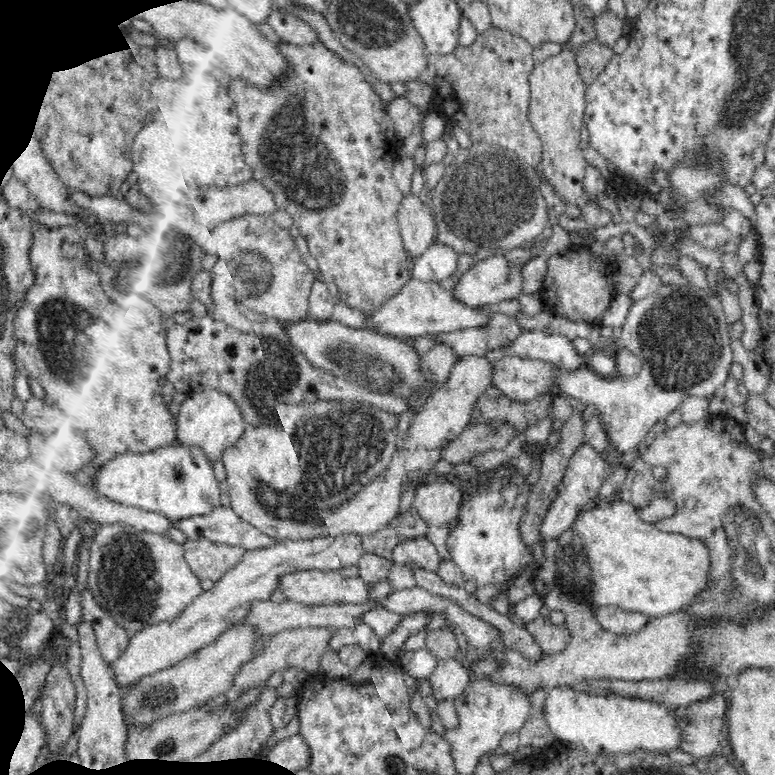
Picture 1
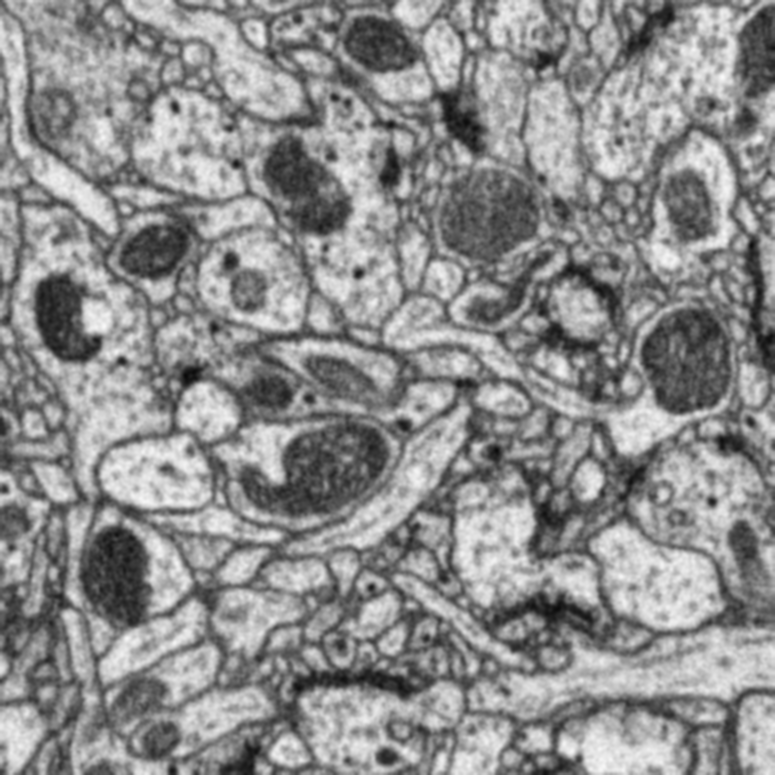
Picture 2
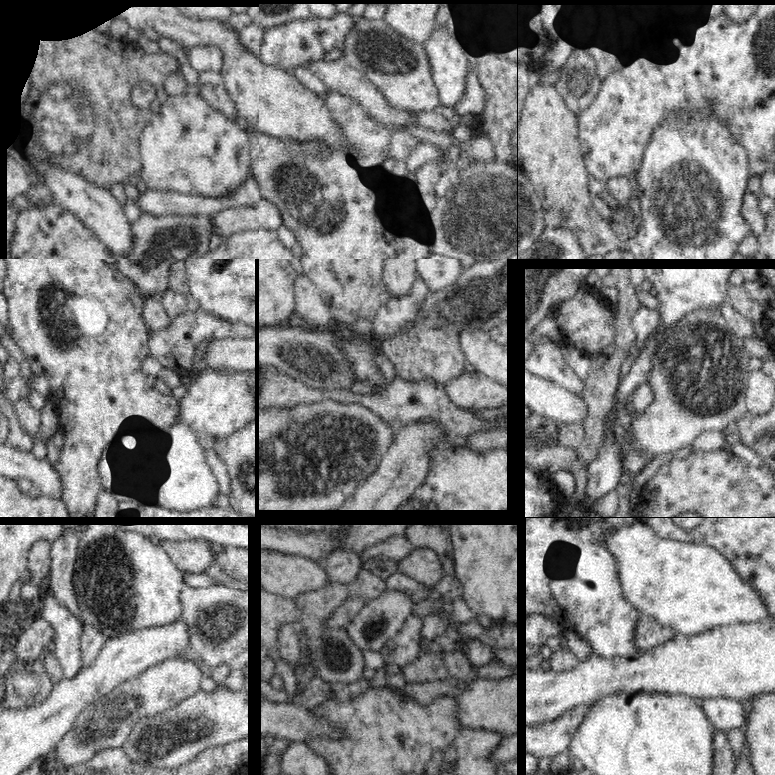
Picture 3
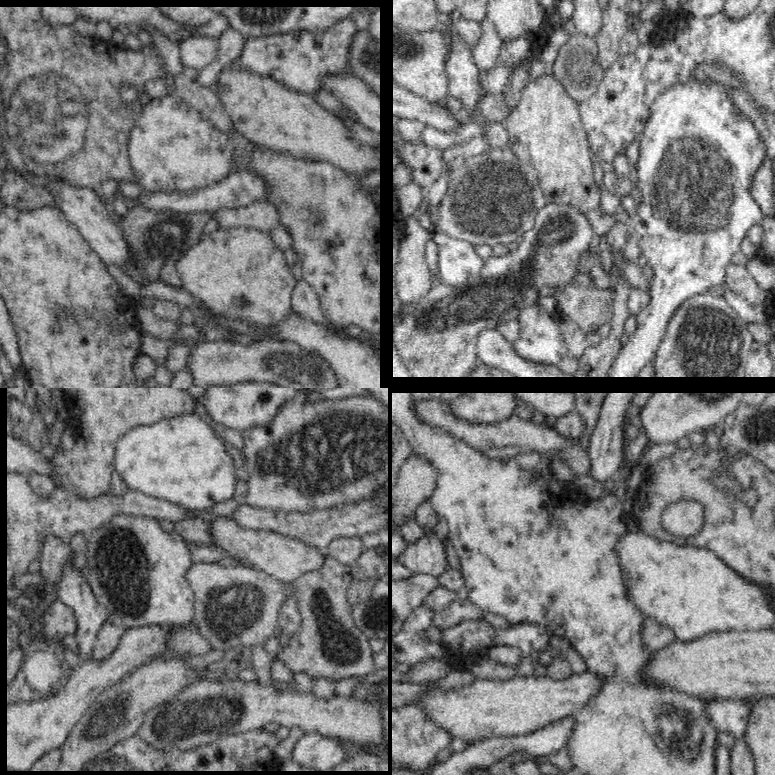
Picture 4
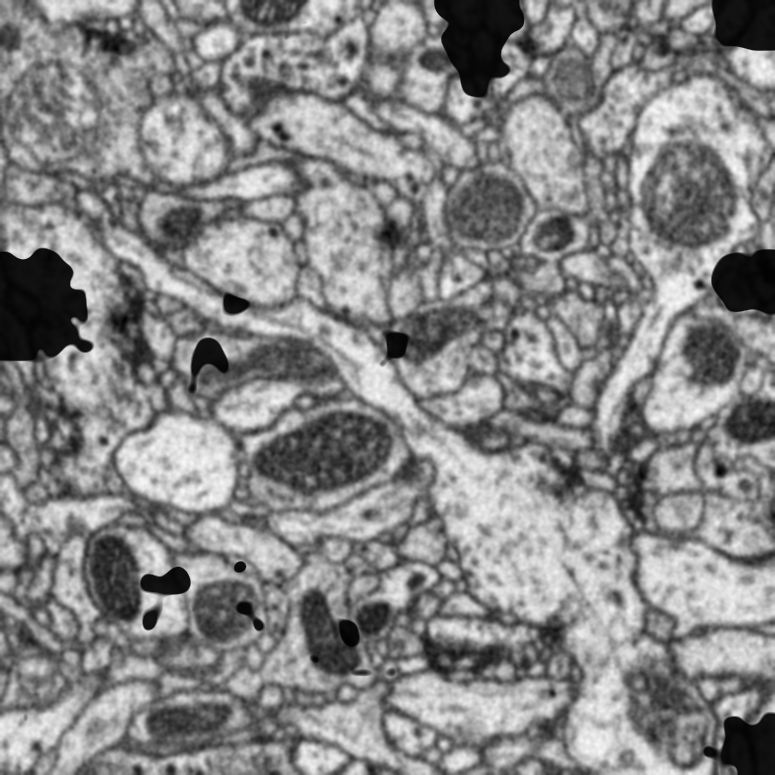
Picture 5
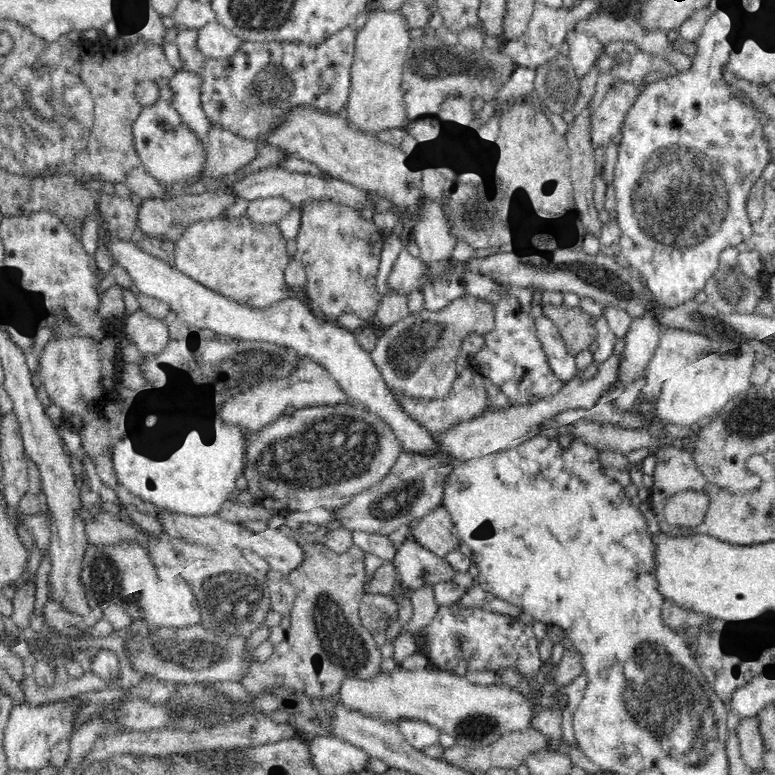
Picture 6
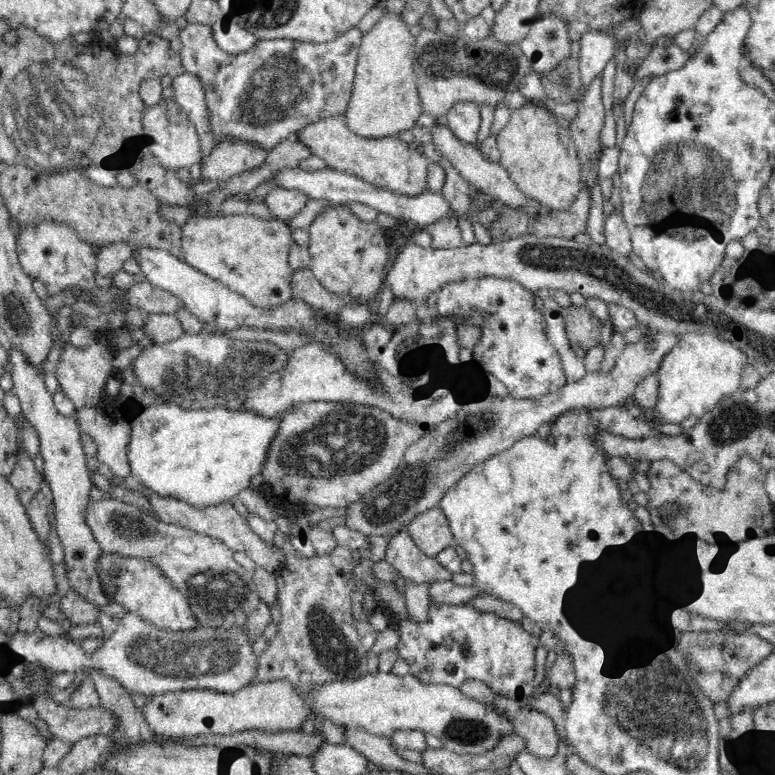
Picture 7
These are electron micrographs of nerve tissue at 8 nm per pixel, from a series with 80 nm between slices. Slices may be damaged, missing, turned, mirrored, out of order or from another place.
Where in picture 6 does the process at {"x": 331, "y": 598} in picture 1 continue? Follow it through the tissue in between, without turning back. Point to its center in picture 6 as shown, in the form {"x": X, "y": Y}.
{"x": 280, "y": 549}

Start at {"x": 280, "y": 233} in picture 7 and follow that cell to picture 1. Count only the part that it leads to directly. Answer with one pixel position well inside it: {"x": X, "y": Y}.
{"x": 250, "y": 262}

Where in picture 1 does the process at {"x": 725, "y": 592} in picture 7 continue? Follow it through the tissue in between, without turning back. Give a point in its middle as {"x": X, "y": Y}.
{"x": 633, "y": 565}

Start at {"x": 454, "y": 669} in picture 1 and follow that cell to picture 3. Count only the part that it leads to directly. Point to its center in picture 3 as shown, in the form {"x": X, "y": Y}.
{"x": 381, "y": 738}

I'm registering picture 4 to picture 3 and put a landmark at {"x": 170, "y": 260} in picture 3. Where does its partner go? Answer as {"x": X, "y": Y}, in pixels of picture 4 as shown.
{"x": 166, "y": 266}

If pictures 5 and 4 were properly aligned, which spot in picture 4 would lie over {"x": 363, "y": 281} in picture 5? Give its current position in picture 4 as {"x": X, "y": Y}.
{"x": 355, "y": 287}

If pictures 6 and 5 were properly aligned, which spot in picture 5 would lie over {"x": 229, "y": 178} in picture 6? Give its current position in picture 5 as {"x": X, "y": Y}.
{"x": 238, "y": 174}

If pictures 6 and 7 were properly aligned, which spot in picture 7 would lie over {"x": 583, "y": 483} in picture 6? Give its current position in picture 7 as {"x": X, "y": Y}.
{"x": 574, "y": 487}

